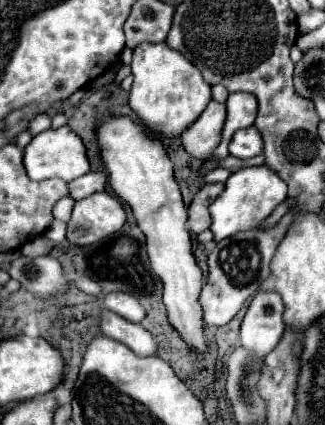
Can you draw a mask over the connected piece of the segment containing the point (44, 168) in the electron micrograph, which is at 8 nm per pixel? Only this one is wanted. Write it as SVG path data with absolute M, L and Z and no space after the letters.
M58 127L58 129L46 129L38 133L24 149L24 167L28 171L28 177L34 181L44 181L44 179L64 179L66 183L82 177L84 173L90 171L90 163L86 157L86 147L82 139L68 127Z

